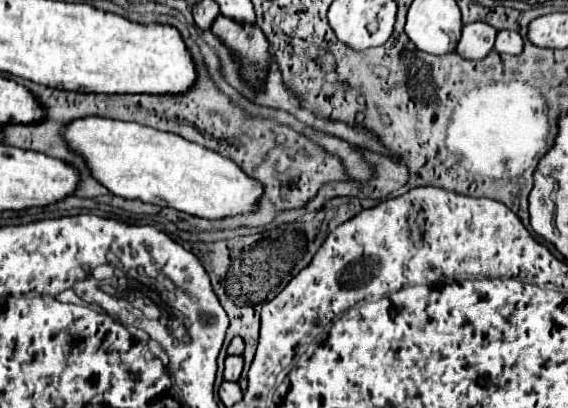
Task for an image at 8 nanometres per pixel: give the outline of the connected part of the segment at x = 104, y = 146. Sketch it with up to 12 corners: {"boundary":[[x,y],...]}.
{"boundary":[[101,117],[67,125],[93,177],[217,221],[263,185],[175,133]]}

